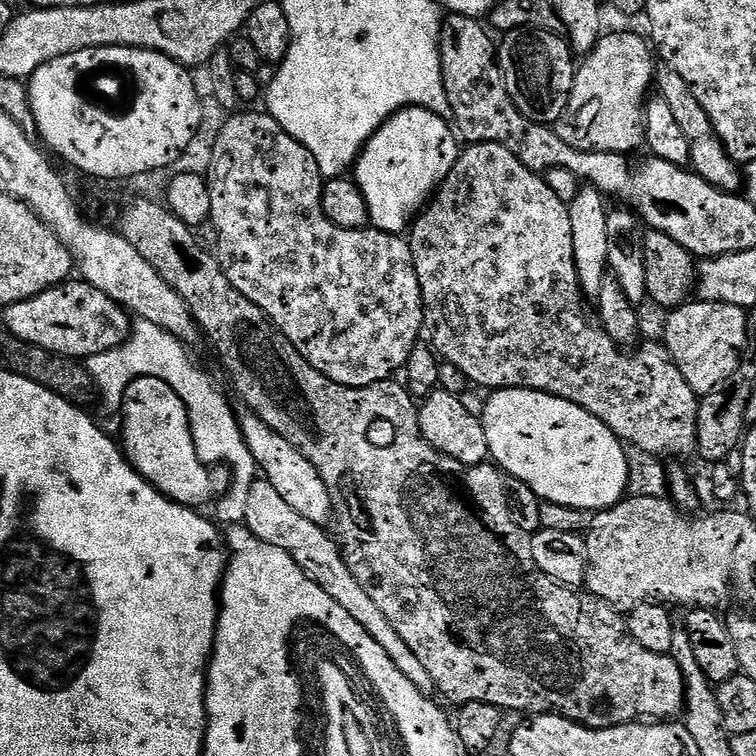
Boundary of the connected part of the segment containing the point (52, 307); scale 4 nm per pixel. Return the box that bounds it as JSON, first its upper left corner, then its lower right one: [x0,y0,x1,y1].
[3,279,130,361]

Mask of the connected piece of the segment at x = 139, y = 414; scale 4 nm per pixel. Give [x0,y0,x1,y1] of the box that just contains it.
[122,376,232,509]

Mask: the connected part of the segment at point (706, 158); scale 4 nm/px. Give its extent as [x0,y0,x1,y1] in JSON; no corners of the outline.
[654,63,742,193]

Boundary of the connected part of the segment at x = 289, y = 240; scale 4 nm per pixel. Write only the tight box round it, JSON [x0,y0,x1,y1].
[206,110,425,388]

